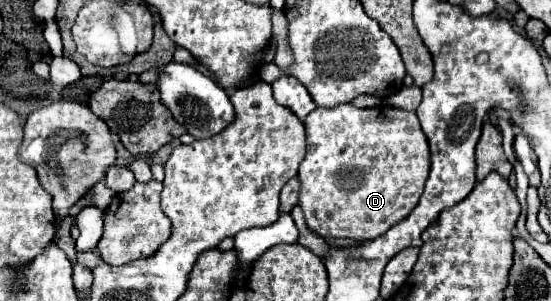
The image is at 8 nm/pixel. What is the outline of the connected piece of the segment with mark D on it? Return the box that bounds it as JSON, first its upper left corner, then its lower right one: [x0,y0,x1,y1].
[299,105,429,241]

